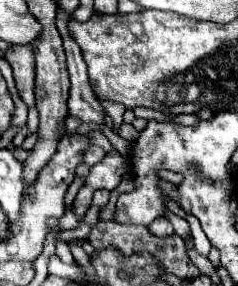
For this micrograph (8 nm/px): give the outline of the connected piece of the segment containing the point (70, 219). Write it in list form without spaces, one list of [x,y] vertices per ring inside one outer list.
[[[71,207],[71,209],[67,209],[65,215],[59,219],[59,229],[61,229],[61,231],[71,231],[71,229],[75,229],[77,225],[79,225],[79,219],[77,219],[73,207]]]

